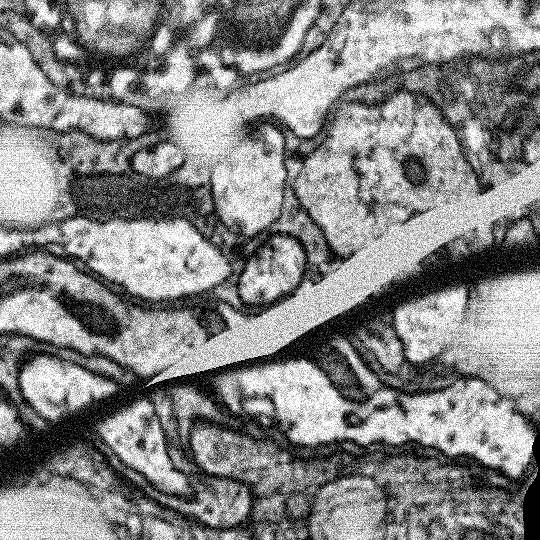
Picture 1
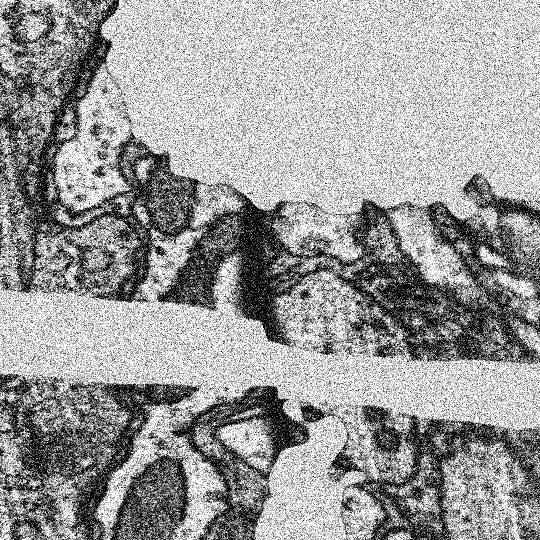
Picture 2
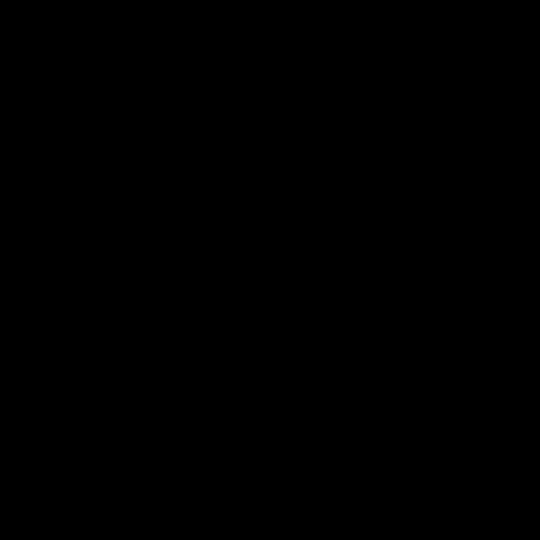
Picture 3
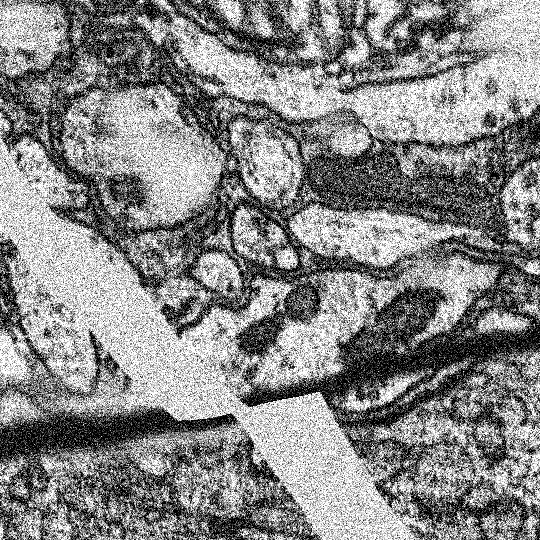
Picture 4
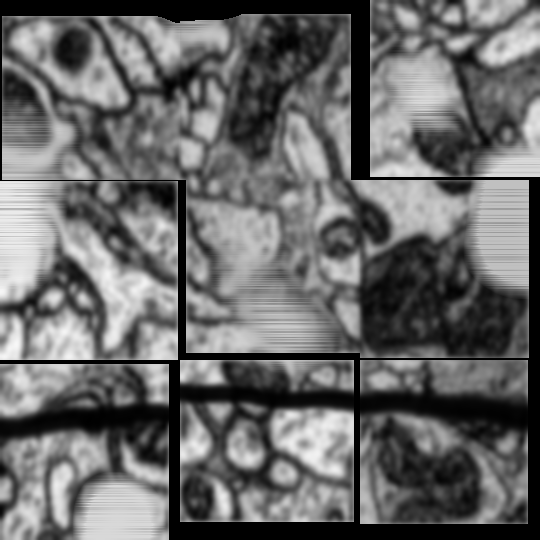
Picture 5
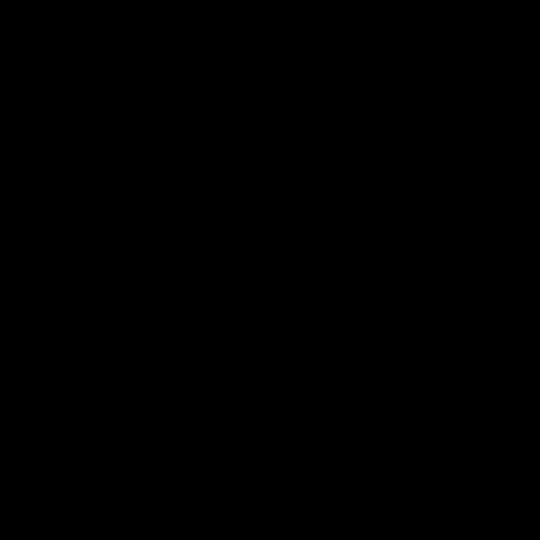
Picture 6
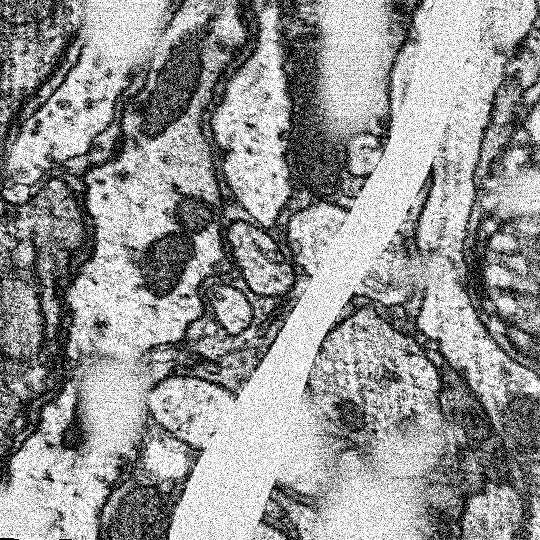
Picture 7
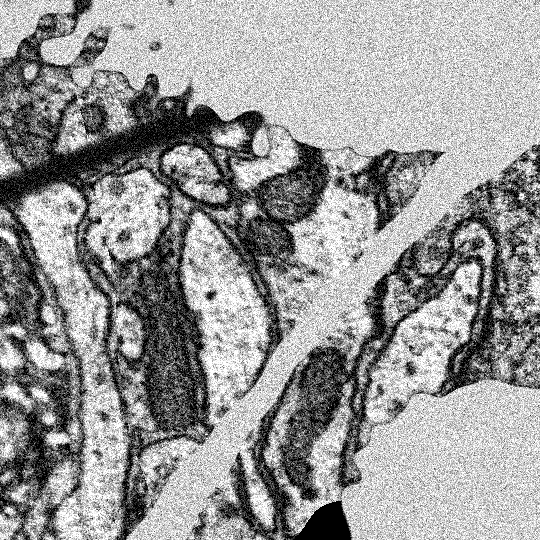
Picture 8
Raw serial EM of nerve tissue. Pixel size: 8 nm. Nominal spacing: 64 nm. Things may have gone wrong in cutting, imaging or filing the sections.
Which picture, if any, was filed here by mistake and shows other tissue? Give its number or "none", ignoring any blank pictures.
5

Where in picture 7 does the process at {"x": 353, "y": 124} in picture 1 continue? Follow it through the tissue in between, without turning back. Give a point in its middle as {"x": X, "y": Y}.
{"x": 376, "y": 386}

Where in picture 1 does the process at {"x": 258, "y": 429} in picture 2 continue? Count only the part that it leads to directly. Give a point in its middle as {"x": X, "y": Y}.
{"x": 428, "y": 310}

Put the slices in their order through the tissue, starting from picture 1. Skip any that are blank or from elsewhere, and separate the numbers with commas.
1, 8, 7, 4, 2

